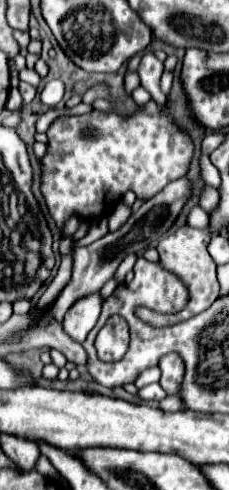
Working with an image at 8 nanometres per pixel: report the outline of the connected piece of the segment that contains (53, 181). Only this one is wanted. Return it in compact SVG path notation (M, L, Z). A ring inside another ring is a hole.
M148 102L138 114L128 118L120 118L116 112L98 110L82 116L60 116L50 124L46 136L48 154L42 160L42 194L58 226L62 226L62 222L72 214L80 214L88 220L108 216L126 190L134 190L136 196L144 200L154 196L168 182L186 174L194 150L188 134L178 132L178 128L168 120L166 108L156 106L156 102Z

